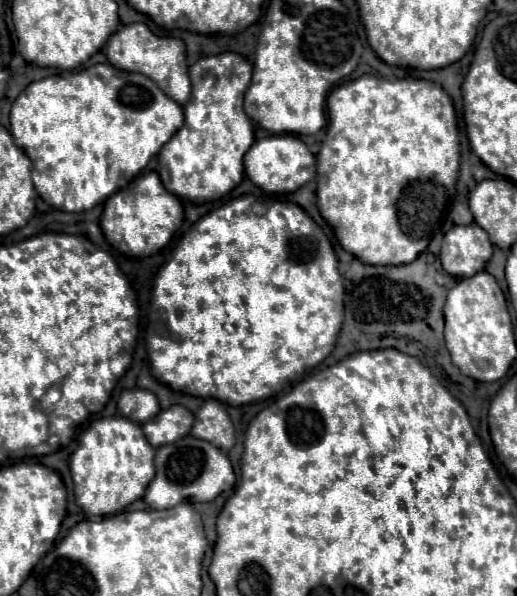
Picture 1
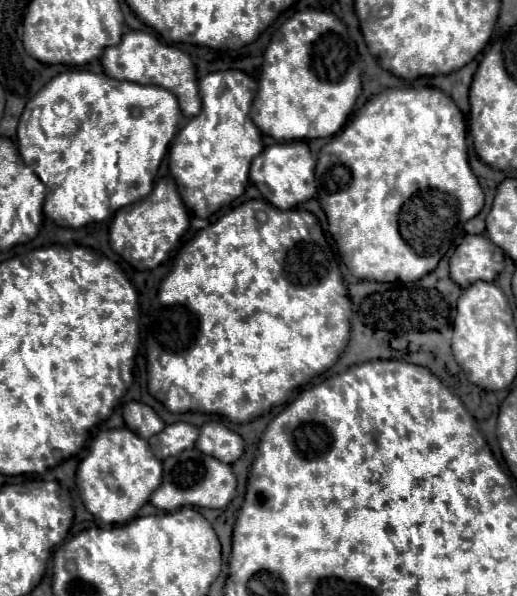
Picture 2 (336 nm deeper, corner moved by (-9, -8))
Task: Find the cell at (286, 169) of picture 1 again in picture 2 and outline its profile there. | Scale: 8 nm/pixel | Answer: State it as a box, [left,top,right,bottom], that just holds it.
[249,141,315,209]

